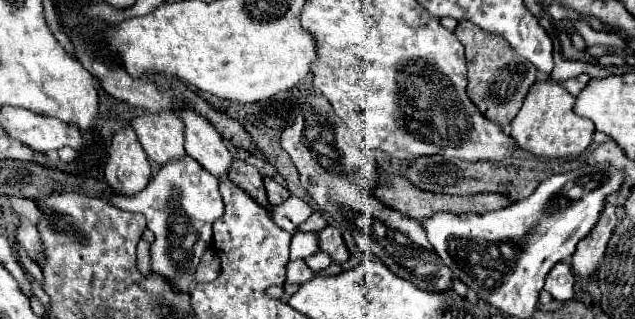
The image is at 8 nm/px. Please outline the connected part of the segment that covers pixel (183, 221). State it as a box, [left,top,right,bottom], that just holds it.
[109,155,223,291]

